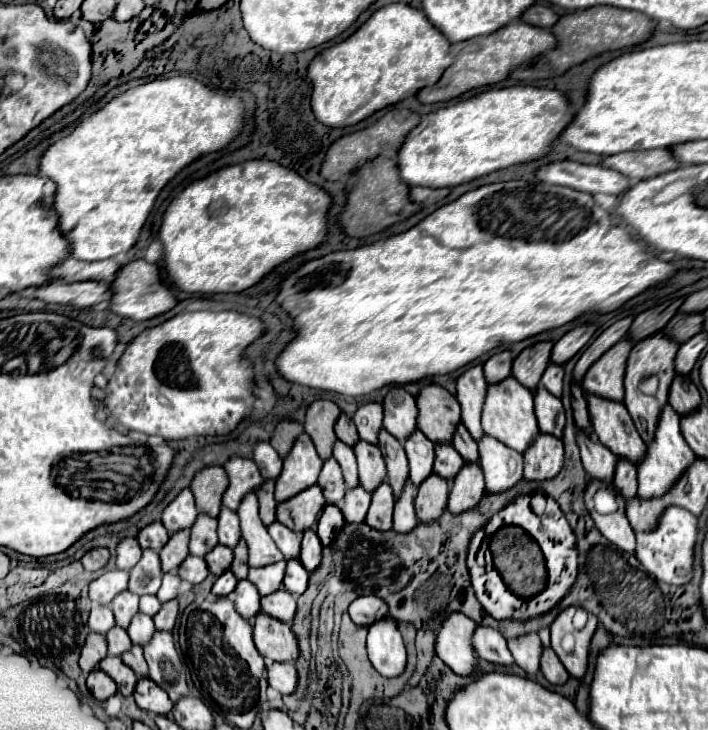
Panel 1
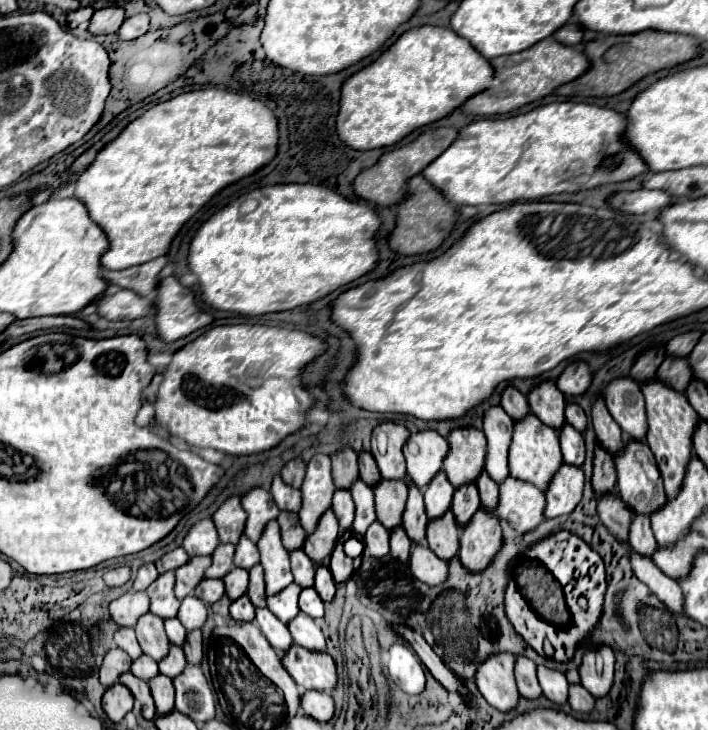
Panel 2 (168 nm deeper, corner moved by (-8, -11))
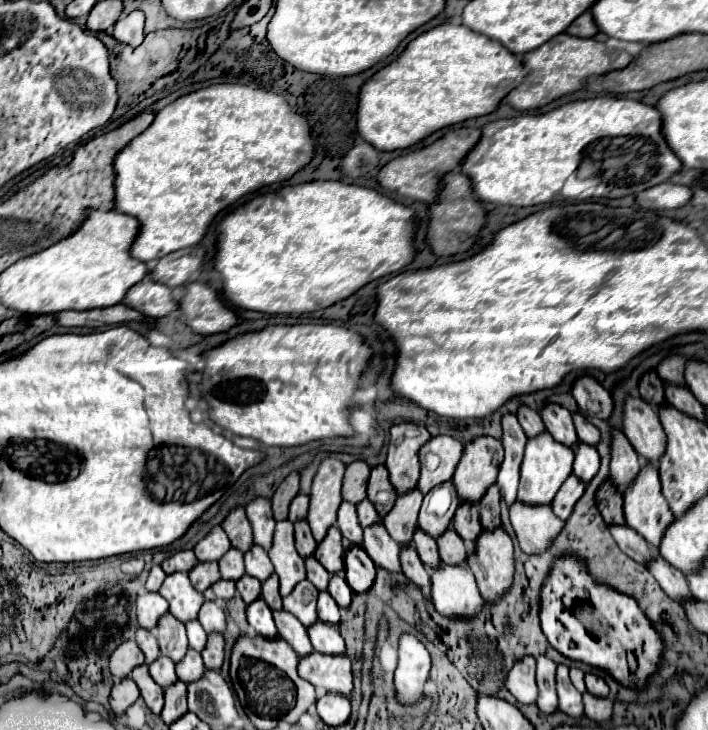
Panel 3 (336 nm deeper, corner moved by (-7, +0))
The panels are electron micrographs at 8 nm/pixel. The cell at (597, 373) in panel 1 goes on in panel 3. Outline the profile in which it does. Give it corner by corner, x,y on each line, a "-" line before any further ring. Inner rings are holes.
626,394
622,414
624,434
630,444
646,462
656,464
660,460
660,448
664,448
664,432
660,432
656,408
640,396

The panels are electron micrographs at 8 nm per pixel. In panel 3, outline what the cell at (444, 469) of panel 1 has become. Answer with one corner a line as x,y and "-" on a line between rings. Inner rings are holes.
462,502
454,514
454,522
452,528
464,538
464,540
476,540
476,536
482,532
482,524
480,524
480,516
478,516
478,508
476,504
468,504

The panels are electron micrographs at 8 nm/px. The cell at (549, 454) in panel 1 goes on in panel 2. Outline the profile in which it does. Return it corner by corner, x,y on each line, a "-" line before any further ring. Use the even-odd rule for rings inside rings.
563,463
557,475
553,477
549,489
545,491
547,499
545,517
555,519
573,511
583,497
583,485
585,485
583,469

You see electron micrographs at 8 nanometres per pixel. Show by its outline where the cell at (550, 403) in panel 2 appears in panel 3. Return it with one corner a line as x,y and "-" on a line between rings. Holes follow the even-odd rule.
546,404
540,412
546,430
552,434
552,438
556,438
558,442
566,444
566,446
576,446
576,430
572,424
572,414
560,406
560,404

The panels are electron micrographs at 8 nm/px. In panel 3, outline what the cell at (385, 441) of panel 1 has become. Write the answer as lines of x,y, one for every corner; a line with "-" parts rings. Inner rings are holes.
416,528
412,542
414,542
414,548
416,548
416,552
424,564
432,566
432,564
440,562
440,556
436,552
436,540
432,536
428,536
422,528

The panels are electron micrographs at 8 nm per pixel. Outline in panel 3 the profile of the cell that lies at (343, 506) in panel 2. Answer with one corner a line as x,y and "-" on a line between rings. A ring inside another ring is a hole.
342,502
338,508
338,524
336,524
342,532
342,536
346,540
350,540
350,544
362,544
362,526
358,524
358,516
356,516
356,508
350,502

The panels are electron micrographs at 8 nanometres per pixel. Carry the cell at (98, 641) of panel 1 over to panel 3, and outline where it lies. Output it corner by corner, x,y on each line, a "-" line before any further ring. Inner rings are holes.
124,640
112,654
110,654
110,674
118,680
130,676
134,666
144,664
144,654
132,640

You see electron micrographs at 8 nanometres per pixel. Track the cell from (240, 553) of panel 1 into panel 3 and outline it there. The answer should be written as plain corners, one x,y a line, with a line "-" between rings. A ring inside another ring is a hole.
276,574
268,576
268,578
262,582
260,596
264,598
264,602
266,602
272,610
282,610
282,604
280,604
280,594
278,594
278,580
276,580

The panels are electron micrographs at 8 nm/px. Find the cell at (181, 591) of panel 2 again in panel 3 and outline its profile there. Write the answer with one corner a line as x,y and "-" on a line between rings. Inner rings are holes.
198,562
196,568
192,568
188,572
188,578
198,592
204,592
204,588
208,588
208,584
212,584
220,578
218,564
216,562

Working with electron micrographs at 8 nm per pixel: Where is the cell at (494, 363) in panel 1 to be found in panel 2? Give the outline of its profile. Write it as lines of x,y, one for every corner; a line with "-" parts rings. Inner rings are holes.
509,387
509,389
503,391
503,395
501,395
501,407
507,411
507,415
509,415
513,421
523,419
527,413
531,413
525,395
521,395
521,393
519,393
517,389
513,389
513,387

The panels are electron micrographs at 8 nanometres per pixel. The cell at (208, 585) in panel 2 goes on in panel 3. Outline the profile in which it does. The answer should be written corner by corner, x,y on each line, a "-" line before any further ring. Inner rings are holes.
220,578
218,582
214,582
212,586
208,586
204,590
206,600
224,600
224,598
232,598
234,594
236,594
234,582
232,580
224,580
224,578

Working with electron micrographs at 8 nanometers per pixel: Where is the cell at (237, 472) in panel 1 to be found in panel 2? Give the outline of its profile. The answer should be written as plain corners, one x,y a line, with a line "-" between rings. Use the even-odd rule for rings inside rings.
261,487
251,489
243,499
241,499
241,507
247,513
247,525
245,525
245,535
257,543
257,539
261,539
261,531
265,529
265,523
277,519
279,509
271,497
271,505
269,505
269,493

